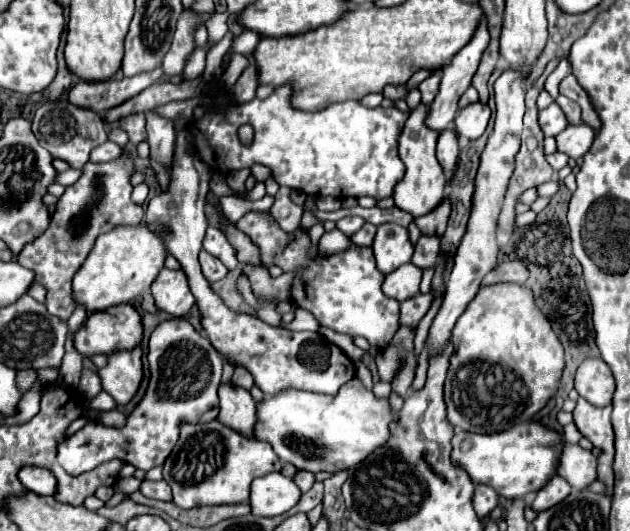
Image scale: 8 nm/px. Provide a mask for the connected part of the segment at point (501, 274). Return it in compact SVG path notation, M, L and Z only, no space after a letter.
M509 260L509 262L497 264L483 278L483 284L495 284L495 282L517 282L517 284L525 284L527 278L529 278L527 266L521 260Z

